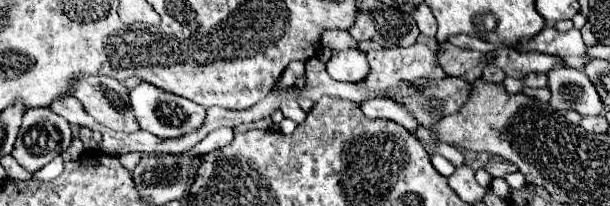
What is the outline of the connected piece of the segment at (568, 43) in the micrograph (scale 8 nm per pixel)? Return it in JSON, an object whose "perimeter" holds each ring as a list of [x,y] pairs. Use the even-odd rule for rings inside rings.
{"perimeter":[[[544,27],[534,39],[524,41],[520,45],[520,51],[540,51],[546,55],[556,55],[566,63],[566,67],[578,71],[584,71],[584,63],[590,63],[594,59],[586,53],[578,29],[560,33],[554,27]]]}

